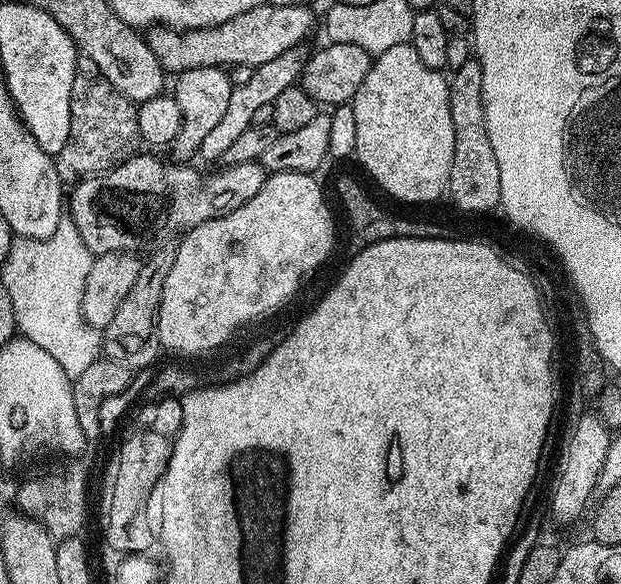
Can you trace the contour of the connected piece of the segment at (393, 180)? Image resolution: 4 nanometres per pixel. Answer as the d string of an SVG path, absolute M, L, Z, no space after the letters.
M405 44L391 47L373 57L373 65L363 79L363 87L355 91L351 102L355 111L355 161L358 161L373 176L382 194L395 193L410 200L425 200L436 197L445 183L452 153L453 132L449 83L446 74L439 69L427 67L415 51L415 47Z

